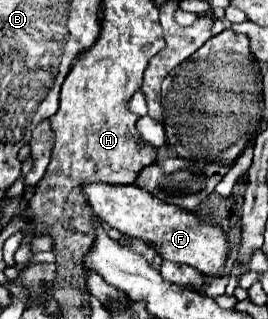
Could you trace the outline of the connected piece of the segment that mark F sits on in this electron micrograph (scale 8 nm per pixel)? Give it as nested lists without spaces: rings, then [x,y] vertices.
[[[87,184],[83,186],[83,192],[87,194],[89,204],[103,222],[131,238],[141,238],[151,246],[155,244],[163,260],[195,266],[203,276],[223,276],[225,260],[229,258],[229,238],[225,236],[221,226],[207,224],[195,212],[167,204],[137,186]]]

